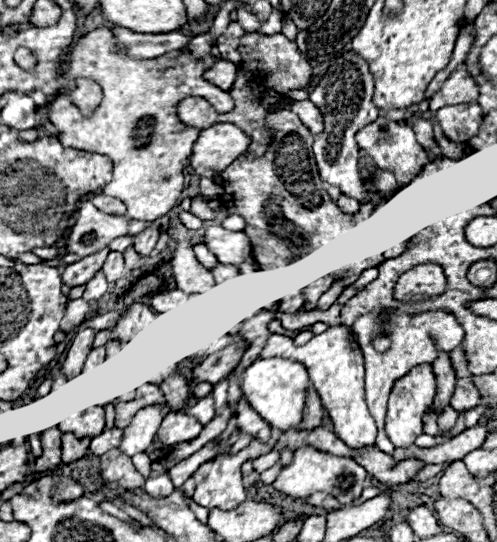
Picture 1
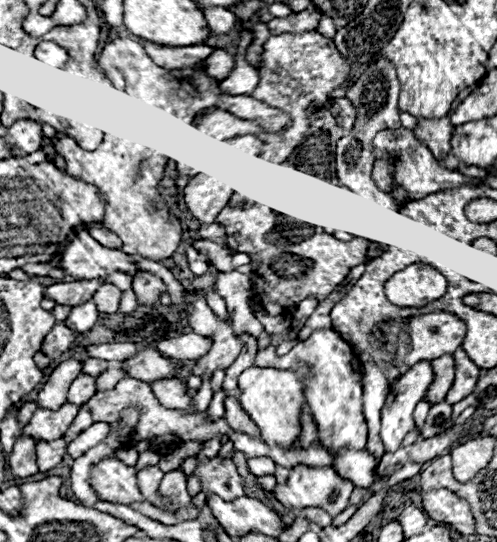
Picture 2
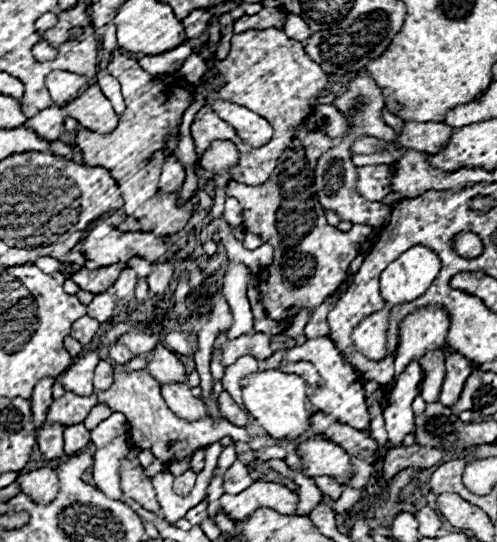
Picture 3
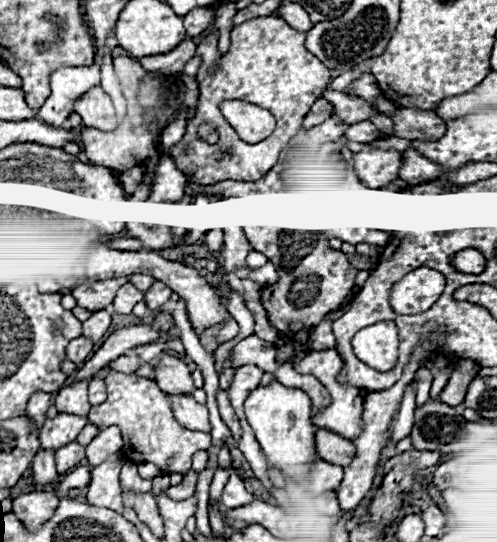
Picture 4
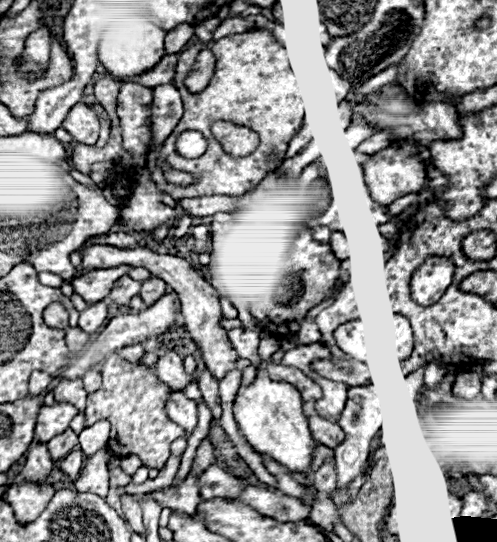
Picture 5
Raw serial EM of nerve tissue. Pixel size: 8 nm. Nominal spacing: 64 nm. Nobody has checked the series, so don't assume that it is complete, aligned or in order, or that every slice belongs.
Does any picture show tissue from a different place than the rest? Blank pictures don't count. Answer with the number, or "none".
none

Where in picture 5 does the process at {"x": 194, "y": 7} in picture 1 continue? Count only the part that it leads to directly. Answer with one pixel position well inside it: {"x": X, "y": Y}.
{"x": 175, "y": 41}

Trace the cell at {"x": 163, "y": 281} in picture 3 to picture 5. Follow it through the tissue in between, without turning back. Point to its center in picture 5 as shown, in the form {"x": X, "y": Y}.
{"x": 153, "y": 289}

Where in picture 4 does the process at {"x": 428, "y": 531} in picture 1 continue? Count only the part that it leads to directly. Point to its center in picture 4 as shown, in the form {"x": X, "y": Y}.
{"x": 435, "y": 520}

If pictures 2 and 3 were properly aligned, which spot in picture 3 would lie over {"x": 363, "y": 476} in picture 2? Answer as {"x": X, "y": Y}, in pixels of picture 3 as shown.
{"x": 370, "y": 459}

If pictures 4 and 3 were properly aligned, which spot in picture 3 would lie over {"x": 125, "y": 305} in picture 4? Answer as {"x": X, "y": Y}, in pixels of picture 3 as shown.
{"x": 128, "y": 293}

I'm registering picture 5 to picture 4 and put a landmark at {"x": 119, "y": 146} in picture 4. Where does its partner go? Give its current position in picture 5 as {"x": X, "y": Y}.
{"x": 102, "y": 157}

